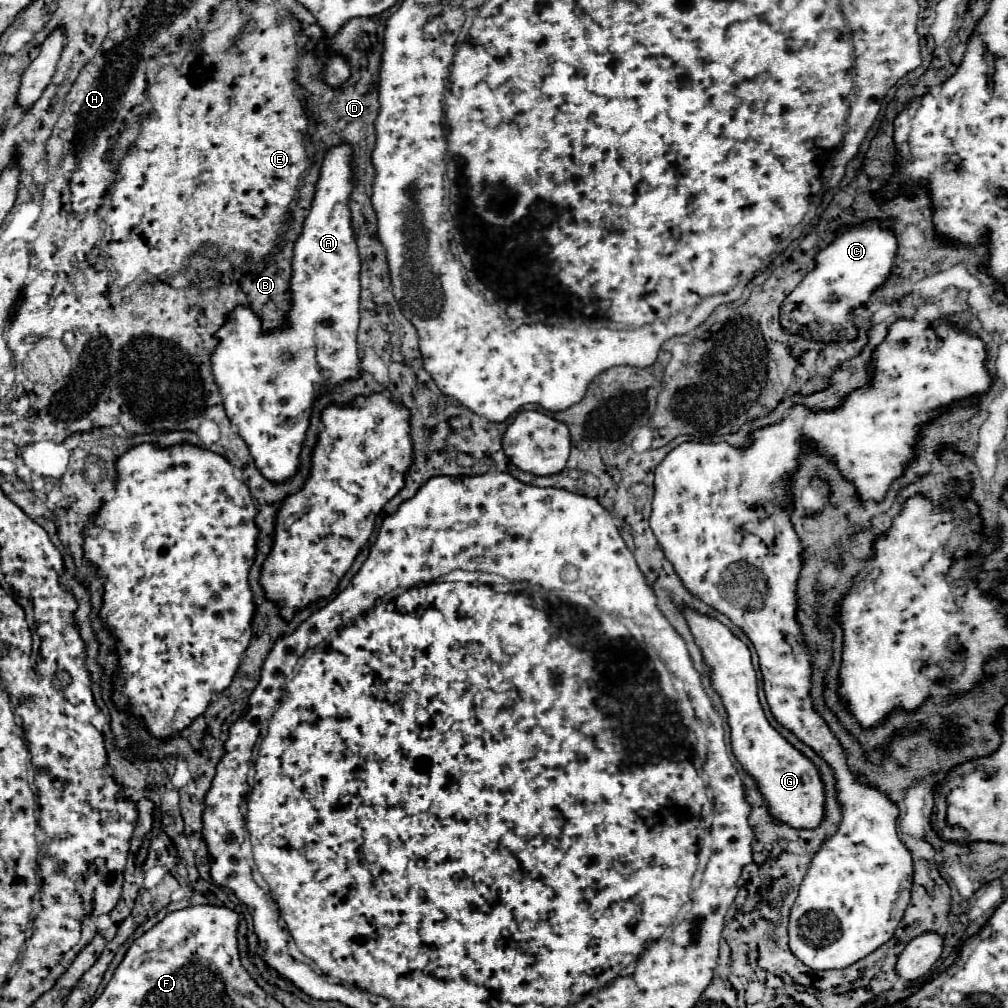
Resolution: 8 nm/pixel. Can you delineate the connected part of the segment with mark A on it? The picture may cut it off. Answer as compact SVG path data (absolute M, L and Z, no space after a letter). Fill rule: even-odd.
M343 142L327 150L325 160L321 164L321 174L315 186L315 198L311 212L303 222L303 230L293 246L293 262L291 262L291 280L289 294L291 306L285 312L285 320L277 328L263 328L261 316L249 308L239 304L233 312L225 316L223 326L213 334L217 338L217 346L211 352L211 372L221 390L225 412L231 424L239 430L239 436L249 446L249 452L261 470L261 474L271 482L283 482L295 474L299 466L299 452L305 430L309 426L311 406L315 396L321 392L341 384L347 378L359 376L359 356L357 356L357 326L359 326L359 274L361 274L361 258L359 248L351 224L351 192L353 192L353 146ZM289 356L285 362L283 358Z

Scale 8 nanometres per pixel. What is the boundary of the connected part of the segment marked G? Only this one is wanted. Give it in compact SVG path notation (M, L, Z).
M681 606L681 614L685 616L695 644L703 654L703 662L711 672L711 686L721 696L727 710L733 754L757 782L757 788L769 806L769 814L797 830L817 828L825 820L825 786L821 774L815 764L789 744L765 718L757 696L757 674L751 664L749 648L719 620L699 614L689 606Z

